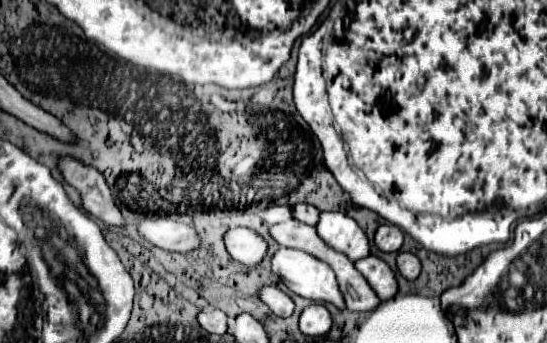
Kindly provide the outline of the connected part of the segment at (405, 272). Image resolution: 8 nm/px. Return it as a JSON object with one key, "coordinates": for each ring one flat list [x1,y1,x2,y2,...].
{"coordinates":[[400,252,398,258,396,258,396,266,398,266,398,272,400,272,406,280,414,280,414,278,418,278,418,274,420,274,420,260,418,260,414,254]]}

